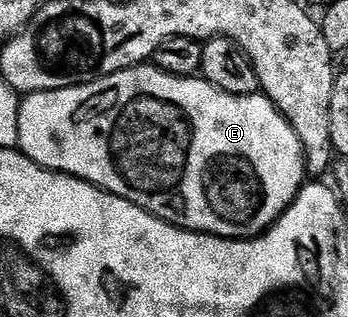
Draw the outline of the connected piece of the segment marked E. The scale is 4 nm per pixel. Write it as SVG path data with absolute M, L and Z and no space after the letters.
M141 65L113 75L103 75L101 79L84 83L80 87L24 95L20 99L18 113L18 147L38 165L48 167L51 171L61 171L63 175L73 175L76 179L85 179L95 187L122 197L142 210L165 219L167 223L173 223L175 227L181 227L184 231L199 231L202 235L217 235L223 239L254 239L264 234L280 220L280 216L287 211L306 183L304 147L298 141L298 133L289 125L286 116L264 94L231 95L210 85L202 77L171 75L155 65Z

